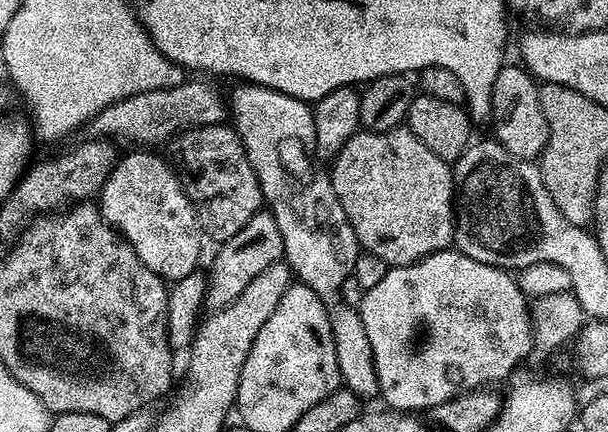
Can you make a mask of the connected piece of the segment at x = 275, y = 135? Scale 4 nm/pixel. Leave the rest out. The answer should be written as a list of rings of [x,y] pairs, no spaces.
[[[241,82],[238,85],[233,92],[233,100],[231,96],[231,126],[237,131],[237,136],[243,144],[247,162],[251,162],[251,170],[259,182],[267,210],[275,218],[279,234],[283,234],[284,263],[288,264],[290,273],[300,283],[315,290],[315,294],[327,310],[342,385],[350,388],[359,397],[376,397],[379,393],[379,378],[375,374],[375,358],[371,354],[371,342],[367,339],[367,330],[363,330],[363,318],[360,311],[348,305],[340,294],[340,287],[348,276],[352,276],[359,255],[357,235],[349,225],[347,214],[335,194],[330,173],[326,169],[325,172],[321,169],[324,167],[317,159],[313,109],[304,100],[296,100],[294,96],[263,88],[260,84]]]

